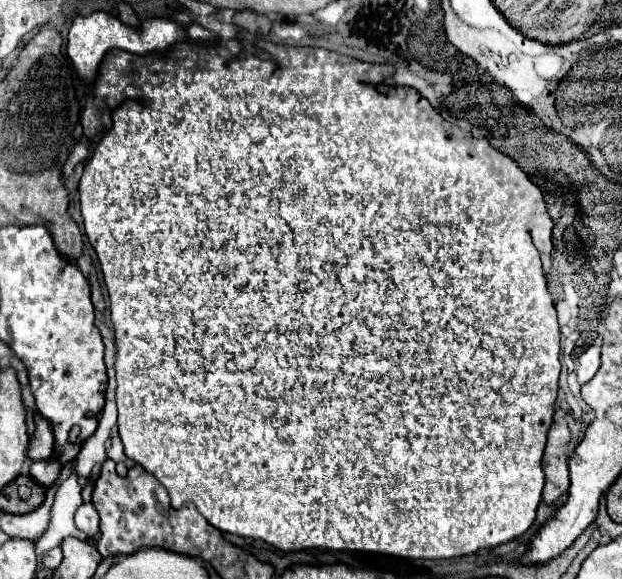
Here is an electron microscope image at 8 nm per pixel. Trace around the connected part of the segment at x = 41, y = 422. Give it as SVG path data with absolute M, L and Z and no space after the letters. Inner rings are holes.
M37 412L33 420L35 420L35 434L33 434L33 440L29 442L27 454L31 460L47 460L49 456L53 456L53 442L55 442L51 424L47 418L43 418Z

